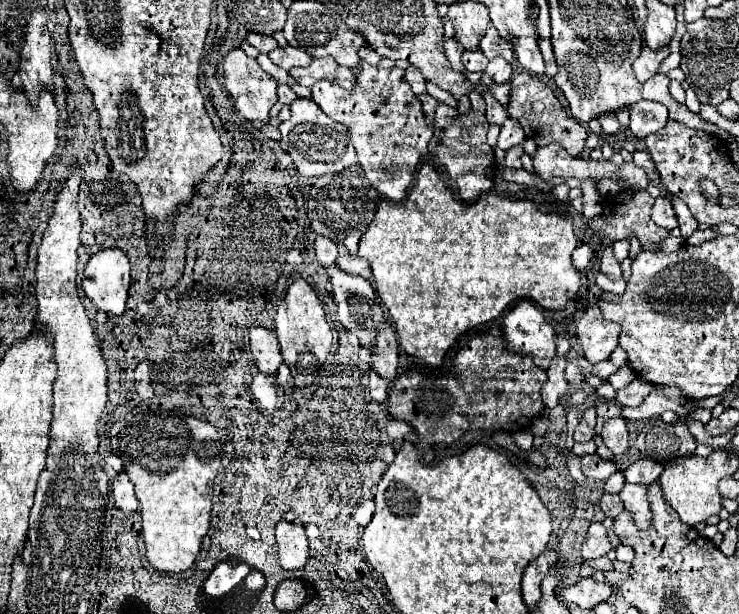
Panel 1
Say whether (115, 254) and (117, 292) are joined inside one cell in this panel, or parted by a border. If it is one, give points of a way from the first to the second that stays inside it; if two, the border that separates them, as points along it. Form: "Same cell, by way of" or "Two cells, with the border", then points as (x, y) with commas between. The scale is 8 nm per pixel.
Same cell, by way of (113, 273)

